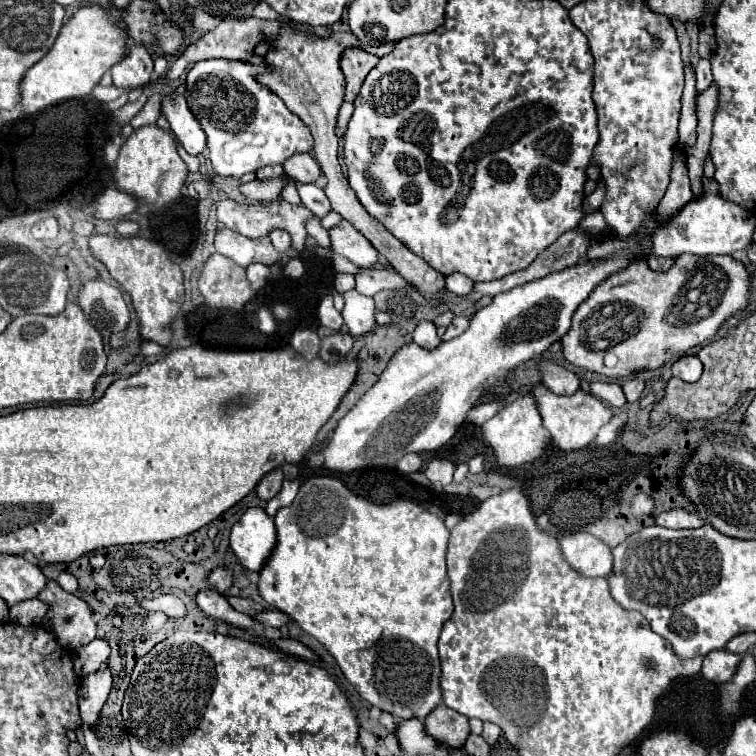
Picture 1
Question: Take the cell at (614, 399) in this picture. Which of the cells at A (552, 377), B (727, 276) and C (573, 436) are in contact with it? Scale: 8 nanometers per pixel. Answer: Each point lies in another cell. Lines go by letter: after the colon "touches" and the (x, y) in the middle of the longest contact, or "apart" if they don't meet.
A: touches (579, 380)
B: touches (612, 380)
C: touches (598, 398)

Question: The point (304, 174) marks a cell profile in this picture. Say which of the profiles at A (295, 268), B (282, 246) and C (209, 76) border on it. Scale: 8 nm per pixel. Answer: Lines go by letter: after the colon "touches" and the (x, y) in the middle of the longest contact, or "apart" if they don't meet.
A: apart
B: apart
C: touches (296, 155)

